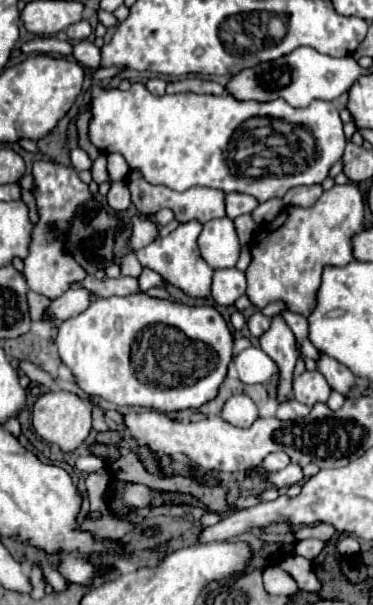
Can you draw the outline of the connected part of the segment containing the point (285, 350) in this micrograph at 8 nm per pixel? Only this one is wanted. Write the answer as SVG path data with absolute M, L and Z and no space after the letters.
M281 315L271 317L271 327L259 337L259 347L281 367L277 395L279 401L285 401L291 395L291 375L299 353L295 349L295 335Z

